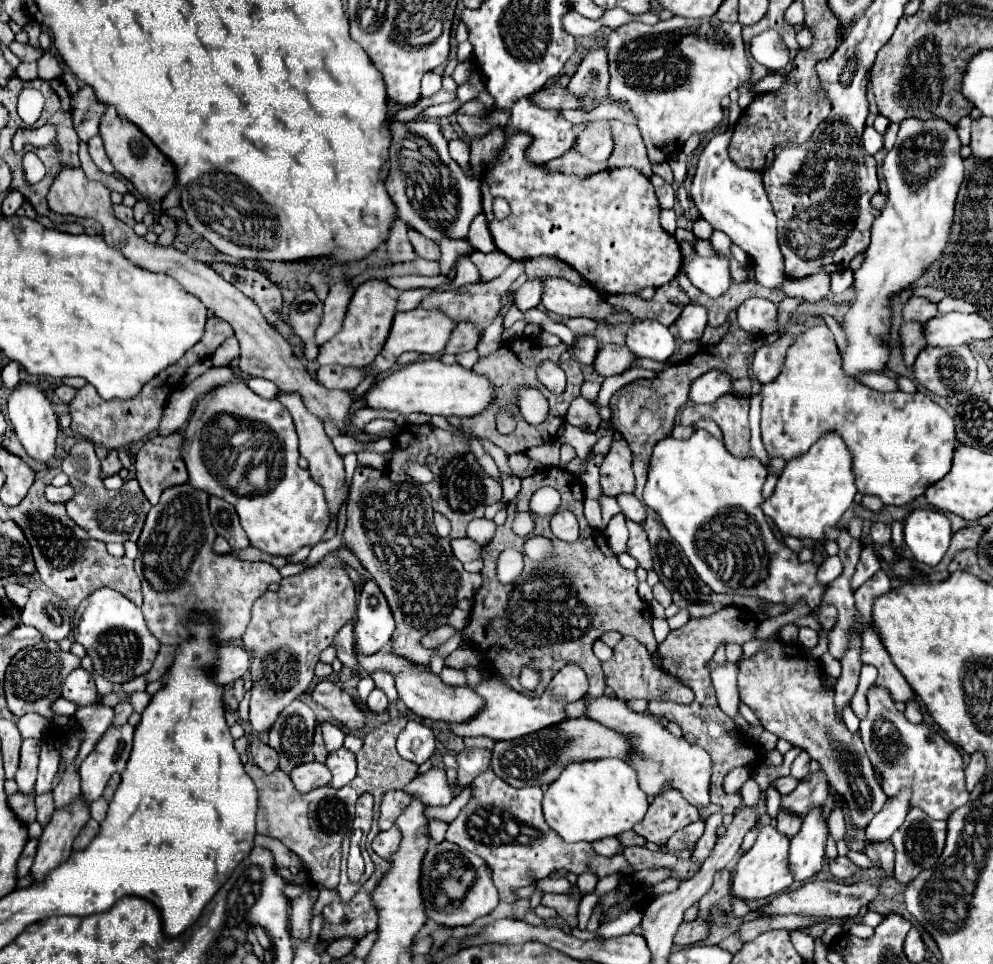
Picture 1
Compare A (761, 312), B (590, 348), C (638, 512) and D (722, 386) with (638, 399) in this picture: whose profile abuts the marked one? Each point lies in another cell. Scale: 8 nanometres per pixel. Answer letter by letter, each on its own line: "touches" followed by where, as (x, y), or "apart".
A: touches (747, 331)
B: apart
C: touches (636, 497)
D: touches (707, 371)

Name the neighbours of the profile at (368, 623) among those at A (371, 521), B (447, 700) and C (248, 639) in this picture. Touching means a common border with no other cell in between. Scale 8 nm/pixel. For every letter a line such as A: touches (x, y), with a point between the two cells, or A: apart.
A: touches (389, 606)
B: touches (373, 652)
C: touches (356, 608)

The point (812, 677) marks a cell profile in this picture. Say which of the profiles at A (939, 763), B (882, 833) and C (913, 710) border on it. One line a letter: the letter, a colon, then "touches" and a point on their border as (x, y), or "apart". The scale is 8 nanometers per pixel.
A: touches (871, 765)
B: touches (875, 815)
C: apart

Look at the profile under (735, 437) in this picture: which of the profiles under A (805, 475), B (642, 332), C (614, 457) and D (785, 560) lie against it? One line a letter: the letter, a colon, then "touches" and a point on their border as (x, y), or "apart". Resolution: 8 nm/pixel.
A: apart
B: apart
C: apart
D: touches (732, 453)

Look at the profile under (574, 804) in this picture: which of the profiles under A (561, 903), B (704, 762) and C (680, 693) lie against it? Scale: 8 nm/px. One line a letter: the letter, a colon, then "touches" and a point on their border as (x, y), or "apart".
A: apart
B: touches (637, 777)
C: apart

